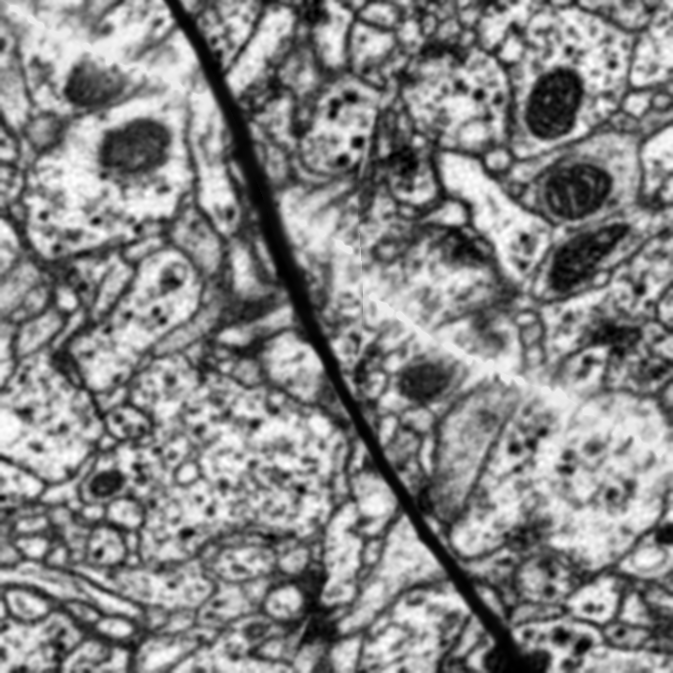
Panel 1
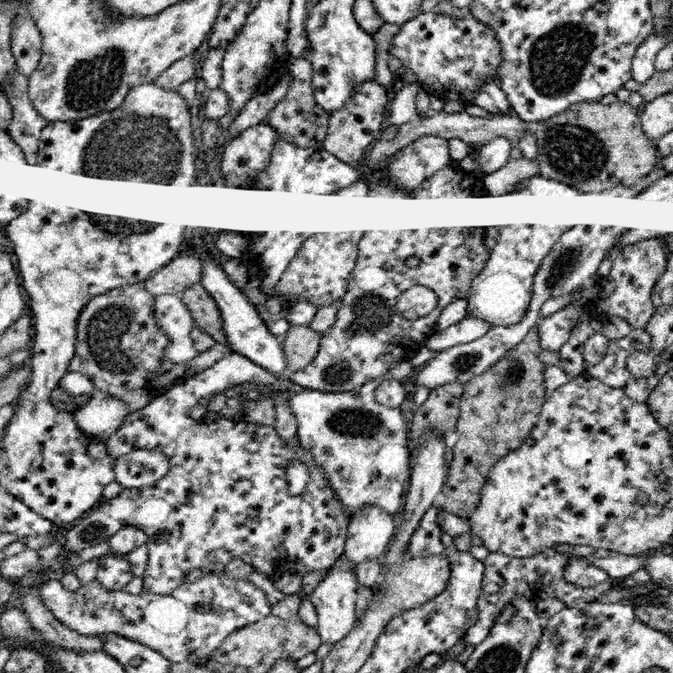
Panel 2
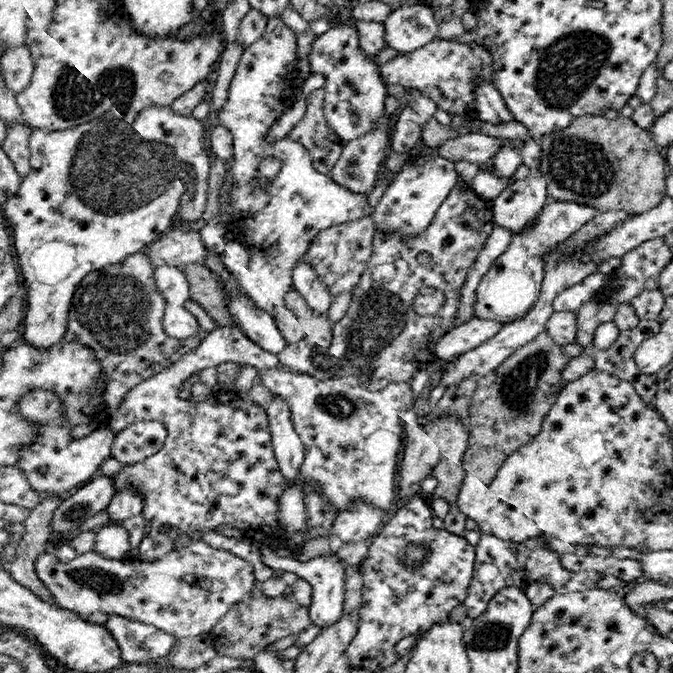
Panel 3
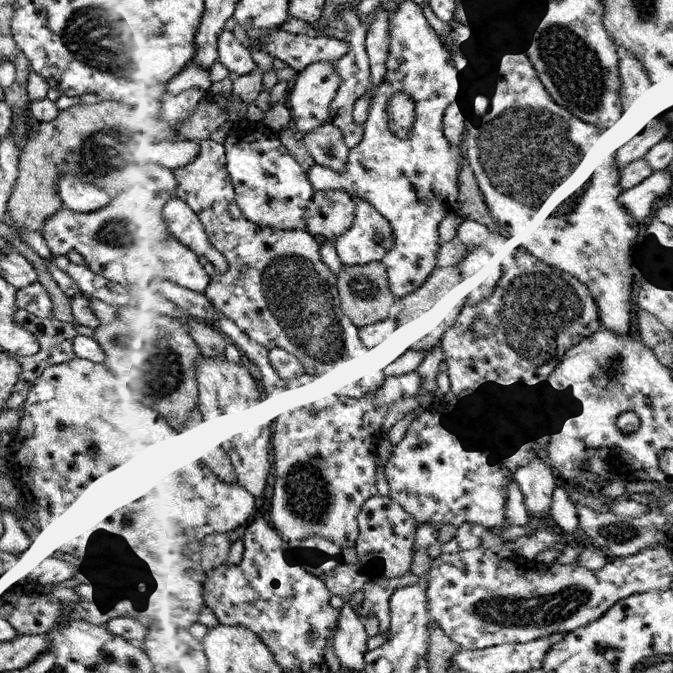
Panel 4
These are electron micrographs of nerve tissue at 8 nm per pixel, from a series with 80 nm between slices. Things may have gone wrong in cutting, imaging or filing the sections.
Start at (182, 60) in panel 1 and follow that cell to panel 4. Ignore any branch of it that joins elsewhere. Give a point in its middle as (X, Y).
(560, 20)

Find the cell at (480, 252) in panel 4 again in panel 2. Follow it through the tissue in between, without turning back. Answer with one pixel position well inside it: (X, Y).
(172, 315)

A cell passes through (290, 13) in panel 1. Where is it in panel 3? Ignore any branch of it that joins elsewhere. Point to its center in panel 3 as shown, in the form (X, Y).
(277, 223)

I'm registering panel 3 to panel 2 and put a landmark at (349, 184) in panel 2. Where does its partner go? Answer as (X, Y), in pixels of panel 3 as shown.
(358, 211)

